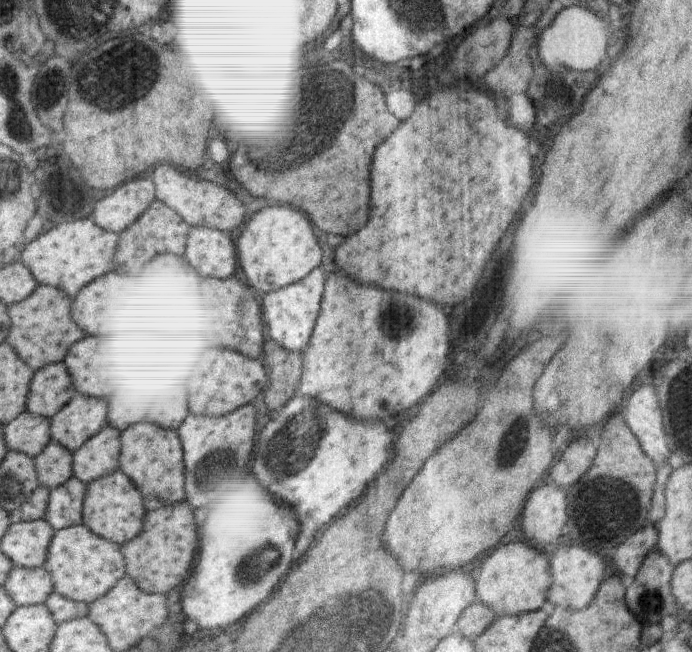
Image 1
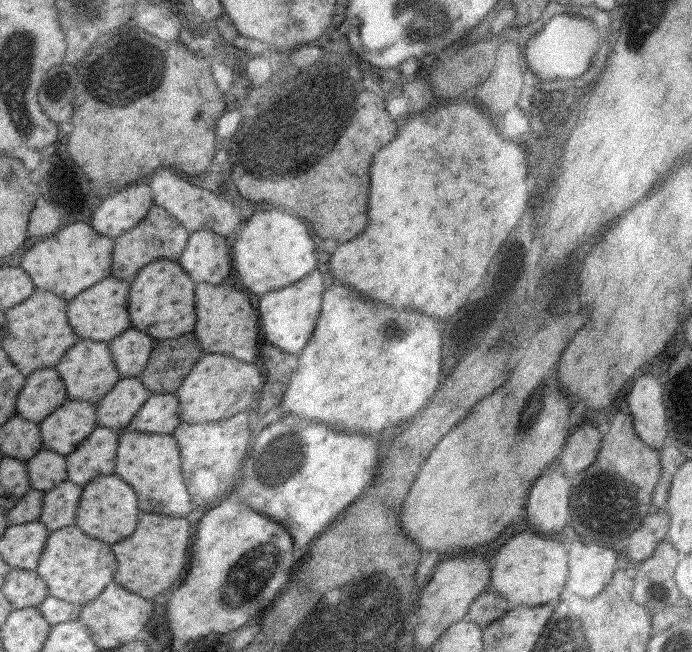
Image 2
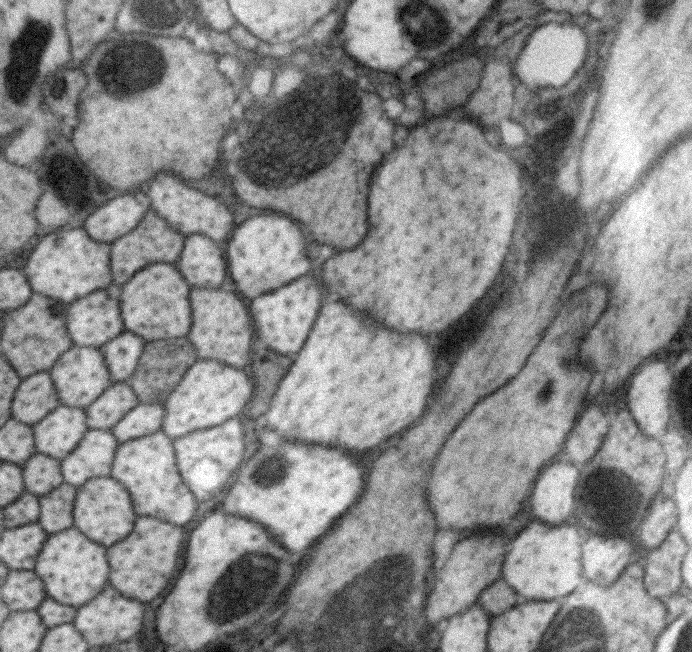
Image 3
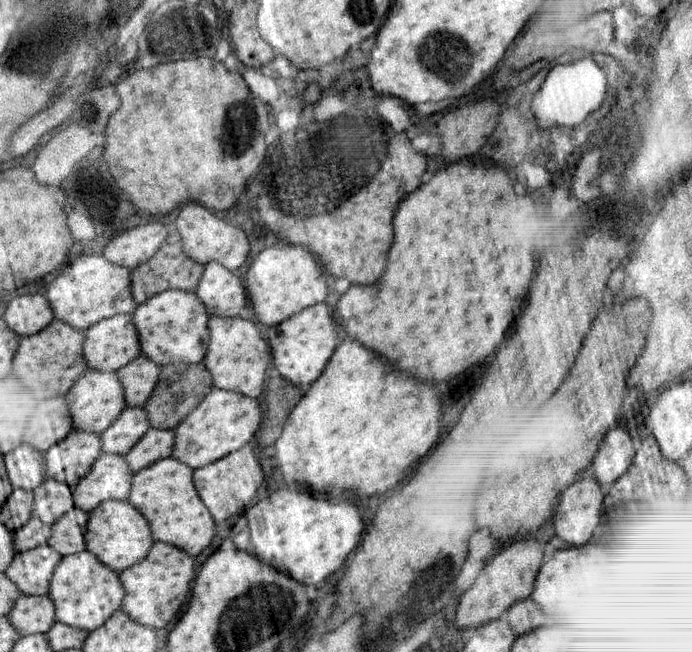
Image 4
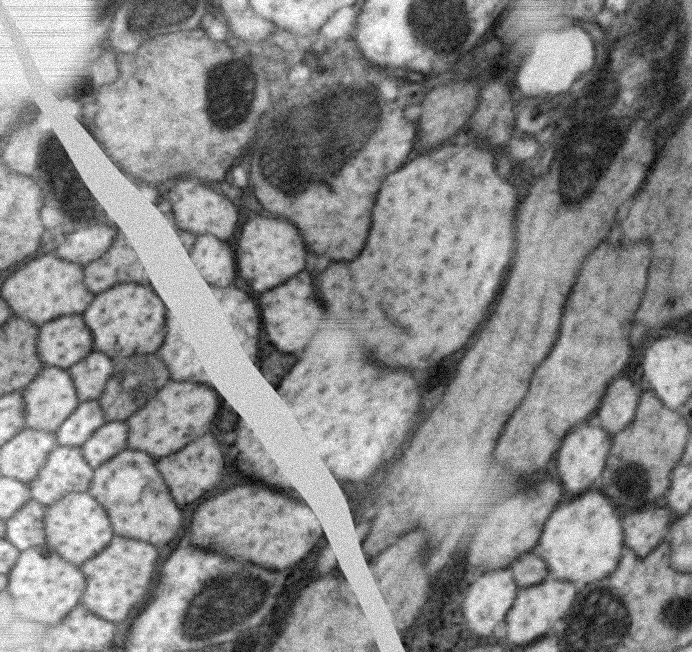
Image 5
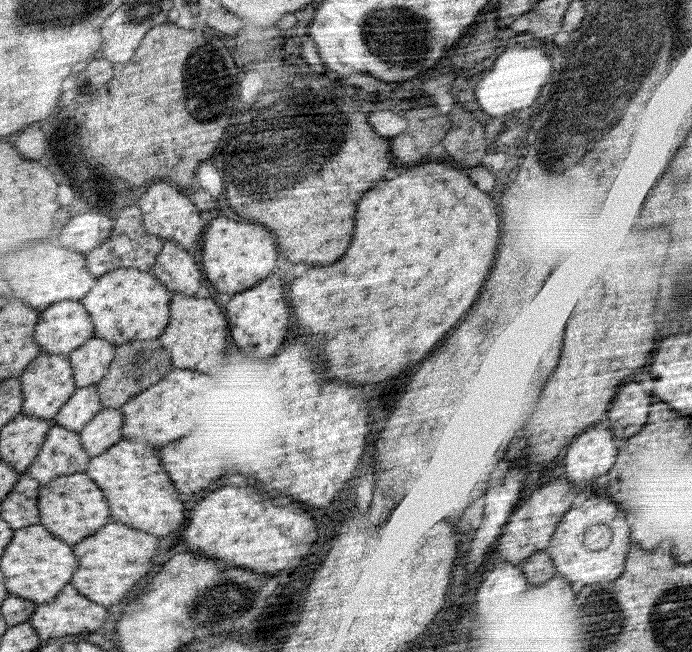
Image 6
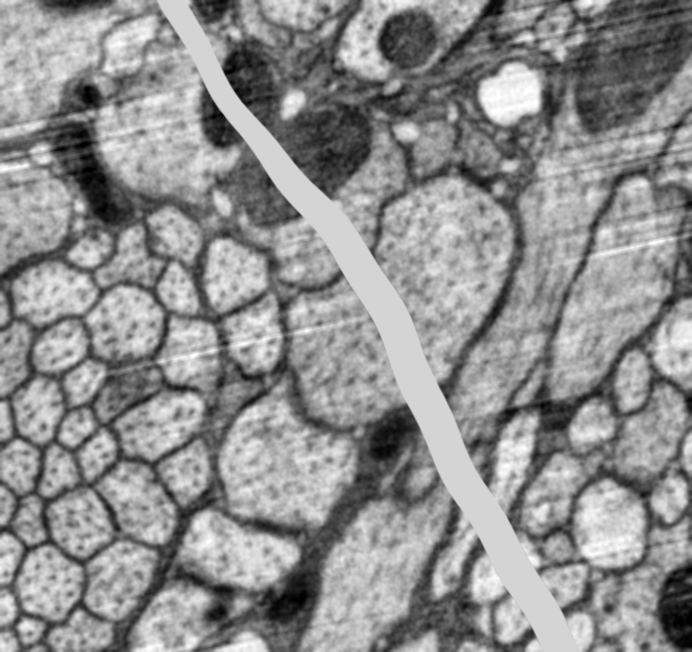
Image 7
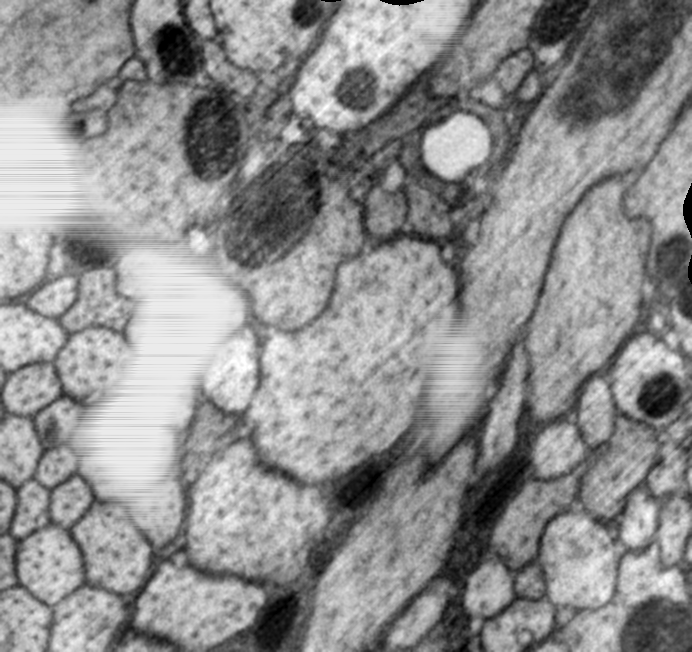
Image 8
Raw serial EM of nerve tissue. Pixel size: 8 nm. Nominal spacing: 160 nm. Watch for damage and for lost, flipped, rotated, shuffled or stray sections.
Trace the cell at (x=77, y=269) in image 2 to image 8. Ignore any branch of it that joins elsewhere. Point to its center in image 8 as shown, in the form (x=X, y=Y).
(x=15, y=337)

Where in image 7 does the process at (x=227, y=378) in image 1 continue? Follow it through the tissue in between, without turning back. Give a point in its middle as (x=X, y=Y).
(x=147, y=432)

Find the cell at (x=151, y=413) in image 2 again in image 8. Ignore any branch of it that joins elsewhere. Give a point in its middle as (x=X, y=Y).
(x=69, y=503)

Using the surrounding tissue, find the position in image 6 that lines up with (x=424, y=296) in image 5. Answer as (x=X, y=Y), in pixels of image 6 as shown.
(x=407, y=291)

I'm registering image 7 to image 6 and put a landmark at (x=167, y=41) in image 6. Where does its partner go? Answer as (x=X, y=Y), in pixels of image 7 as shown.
(x=175, y=58)

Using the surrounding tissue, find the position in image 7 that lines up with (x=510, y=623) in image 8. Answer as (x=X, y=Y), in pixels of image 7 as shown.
(x=553, y=577)

